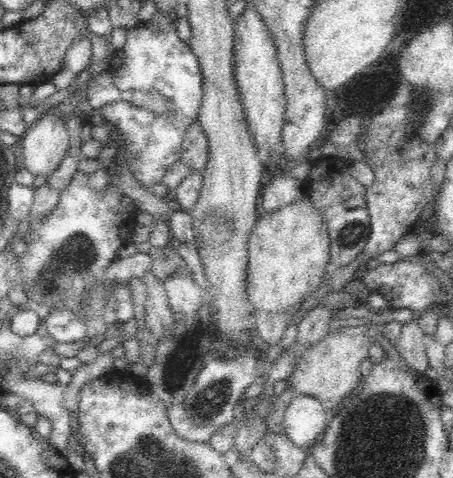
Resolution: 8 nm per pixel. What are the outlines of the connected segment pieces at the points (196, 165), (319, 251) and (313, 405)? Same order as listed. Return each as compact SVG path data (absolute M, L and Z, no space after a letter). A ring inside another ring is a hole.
M197 120L186 131L181 145L183 151L179 160L185 163L190 171L203 172L208 160L209 148L207 136Z
M296 199L278 210L260 214L247 244L249 261L247 266L247 292L252 308L262 312L285 312L305 297L315 292L324 277L330 260L330 235L324 215L311 200Z
M293 394L283 414L286 437L299 448L312 448L326 430L326 409L314 396Z

